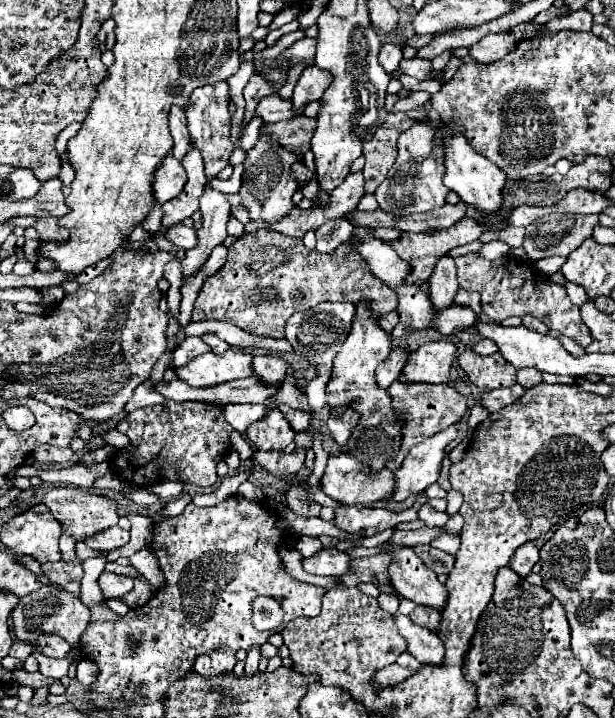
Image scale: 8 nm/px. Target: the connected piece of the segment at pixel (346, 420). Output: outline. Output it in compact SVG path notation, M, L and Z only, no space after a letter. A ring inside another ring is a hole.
M346 410L346 414L342 414L340 418L334 416L334 414L330 414L328 420L326 420L326 426L332 432L334 440L340 446L344 446L346 440L348 440L348 436L350 436L350 430L352 430L352 426L356 426L356 422L358 422L358 414L354 410Z

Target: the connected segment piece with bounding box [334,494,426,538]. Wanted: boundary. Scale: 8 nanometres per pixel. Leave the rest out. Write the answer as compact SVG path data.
M422 494L416 504L408 510L402 512L392 512L384 508L356 508L356 506L338 506L334 524L348 534L358 534L358 536L376 536L388 528L394 528L400 522L410 522L418 518L418 508L420 504L426 502L426 496Z

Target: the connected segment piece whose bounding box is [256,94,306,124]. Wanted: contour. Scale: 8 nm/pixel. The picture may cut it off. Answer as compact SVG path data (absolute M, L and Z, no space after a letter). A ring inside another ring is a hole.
M272 94L272 96L262 98L258 102L256 116L260 116L268 124L274 124L274 122L280 122L280 120L290 120L290 118L298 116L300 112L304 112L304 108L306 106L302 106L300 110L294 110L292 100L286 100L282 96L278 96L278 94Z

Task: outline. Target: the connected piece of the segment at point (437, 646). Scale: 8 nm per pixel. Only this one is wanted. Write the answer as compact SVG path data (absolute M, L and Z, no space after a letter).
M394 614L394 624L398 632L406 638L406 652L412 654L420 664L440 664L444 656L444 644L440 638L432 632L426 630L420 624L414 624L408 616L404 614Z

